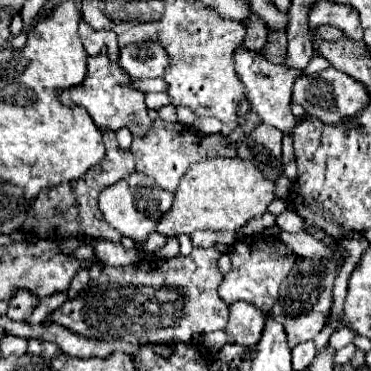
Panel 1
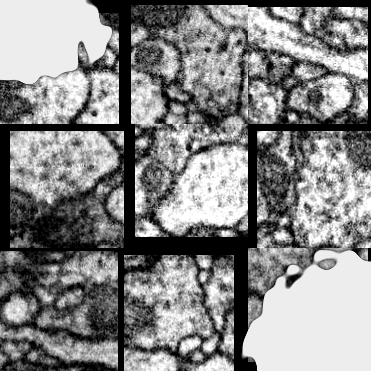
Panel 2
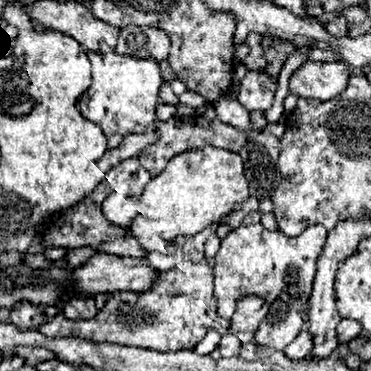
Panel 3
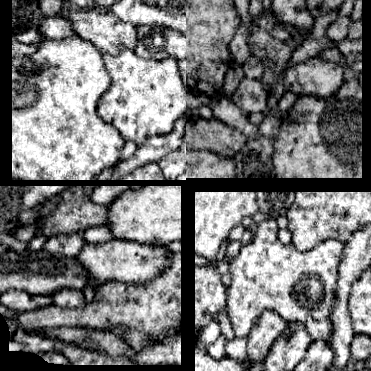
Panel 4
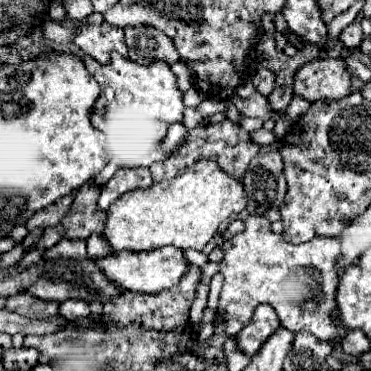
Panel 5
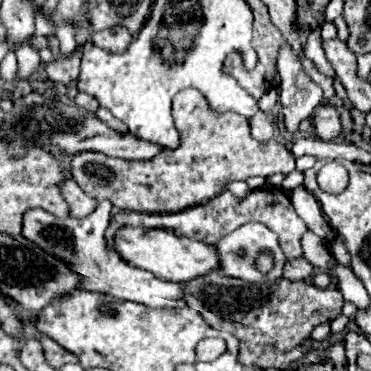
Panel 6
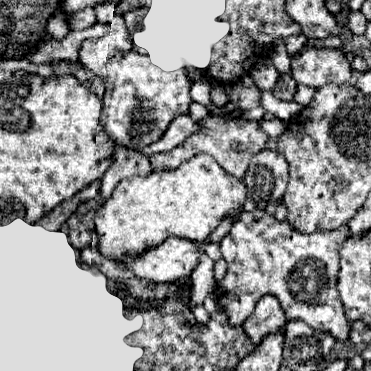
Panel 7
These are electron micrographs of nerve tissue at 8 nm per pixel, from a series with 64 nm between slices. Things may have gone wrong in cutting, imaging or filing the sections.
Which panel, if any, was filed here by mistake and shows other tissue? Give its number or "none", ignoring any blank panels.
6

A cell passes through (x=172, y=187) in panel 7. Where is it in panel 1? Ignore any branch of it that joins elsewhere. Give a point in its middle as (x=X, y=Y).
(x=221, y=194)

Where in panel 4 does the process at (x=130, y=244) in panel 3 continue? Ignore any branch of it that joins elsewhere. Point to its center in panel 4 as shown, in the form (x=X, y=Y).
(x=101, y=234)

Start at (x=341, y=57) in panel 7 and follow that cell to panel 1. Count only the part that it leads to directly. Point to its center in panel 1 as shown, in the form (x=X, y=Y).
(x=332, y=96)

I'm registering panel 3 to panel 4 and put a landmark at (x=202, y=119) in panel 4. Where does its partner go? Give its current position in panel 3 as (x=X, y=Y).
(x=206, y=119)

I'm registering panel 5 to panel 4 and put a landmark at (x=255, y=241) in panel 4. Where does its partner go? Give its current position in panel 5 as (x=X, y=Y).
(x=246, y=235)

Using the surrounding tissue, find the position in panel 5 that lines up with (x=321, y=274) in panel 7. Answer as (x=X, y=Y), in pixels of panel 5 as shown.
(x=320, y=284)

